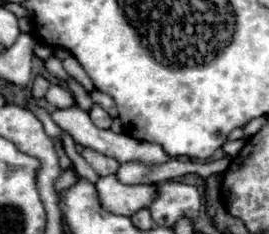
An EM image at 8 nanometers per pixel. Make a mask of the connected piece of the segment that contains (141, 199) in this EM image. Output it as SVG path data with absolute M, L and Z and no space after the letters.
M115 175L101 177L95 187L105 211L125 217L149 207L159 197L157 185L123 185Z

